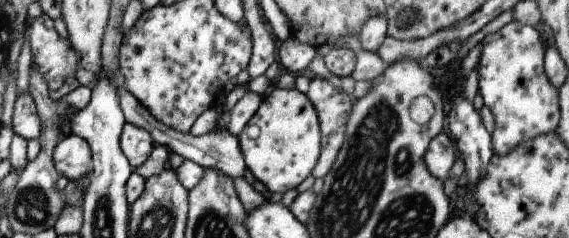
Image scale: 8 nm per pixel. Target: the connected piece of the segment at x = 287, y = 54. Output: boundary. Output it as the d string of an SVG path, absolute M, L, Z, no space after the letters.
M291 36L282 42L282 46L277 52L277 61L290 73L303 74L308 73L308 66L316 54L317 50L312 46L300 42L296 36Z

